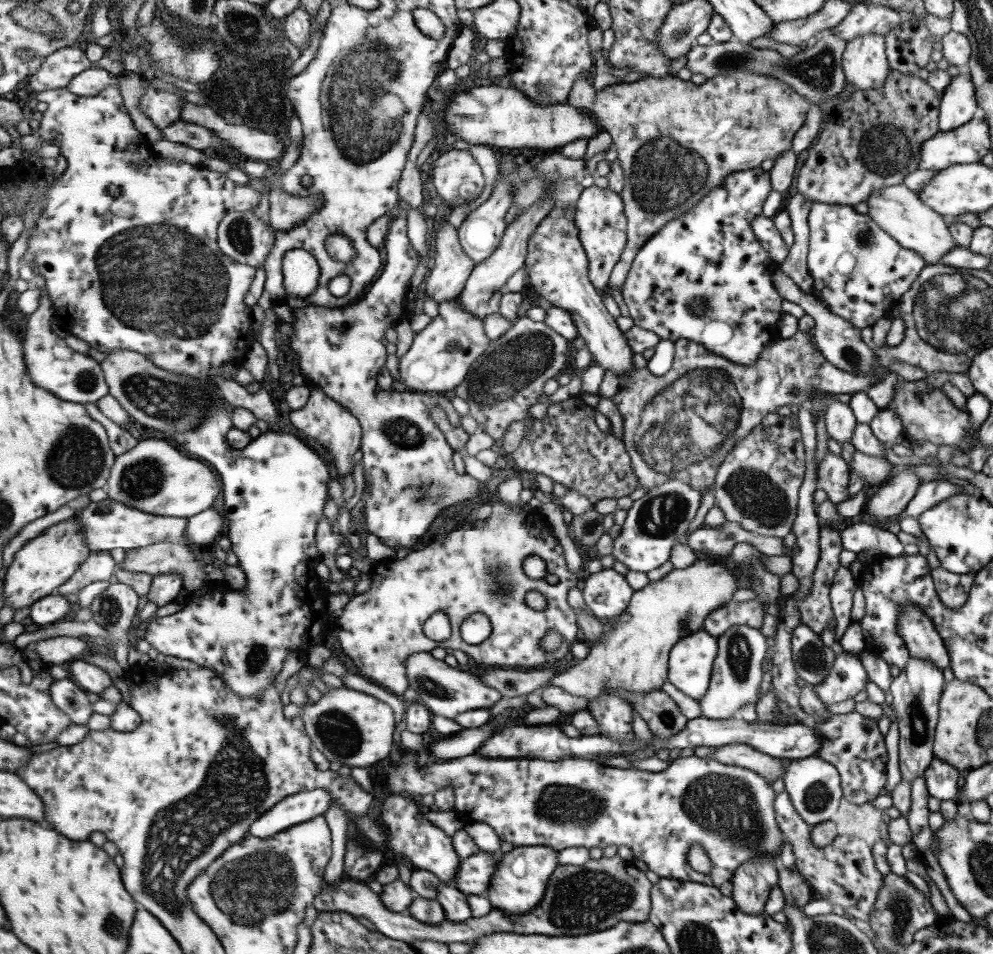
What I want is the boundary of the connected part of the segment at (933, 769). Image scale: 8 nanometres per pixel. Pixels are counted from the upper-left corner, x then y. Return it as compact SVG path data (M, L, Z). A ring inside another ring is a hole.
M933 760L929 764L929 770L923 772L929 798L955 800L959 796L959 786L957 786L959 774L961 772L957 772L951 764L945 764L941 760Z

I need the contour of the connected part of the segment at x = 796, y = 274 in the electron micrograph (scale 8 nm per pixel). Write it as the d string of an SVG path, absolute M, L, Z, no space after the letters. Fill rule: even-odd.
M799 192L789 196L789 202L785 206L785 212L791 218L795 242L791 244L785 262L779 266L779 272L785 274L797 286L797 290L801 290L801 294L811 294L813 288L813 280L807 274L807 252L809 252L807 216L811 212L811 206L813 202Z

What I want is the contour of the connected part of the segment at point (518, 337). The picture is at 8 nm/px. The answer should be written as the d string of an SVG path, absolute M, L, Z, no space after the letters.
M523 316L473 364L467 380L455 390L455 394L469 402L471 418L477 420L493 440L503 440L513 422L525 422L525 418L531 418L527 416L527 410L537 404L539 396L543 396L545 382L557 378L561 372L565 352L567 340L561 338L561 334L555 334L545 320L535 322Z

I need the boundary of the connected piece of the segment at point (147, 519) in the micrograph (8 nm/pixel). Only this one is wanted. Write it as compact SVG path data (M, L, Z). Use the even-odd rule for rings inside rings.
M107 498L101 502L91 502L85 510L77 516L87 532L87 544L93 552L111 552L115 548L123 548L125 552L133 552L139 548L149 548L159 542L171 542L189 546L189 520L187 518L173 518L173 516L155 516L149 512L143 512L139 508L133 508L125 502Z

